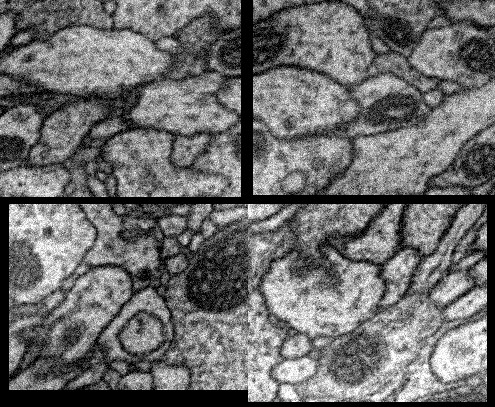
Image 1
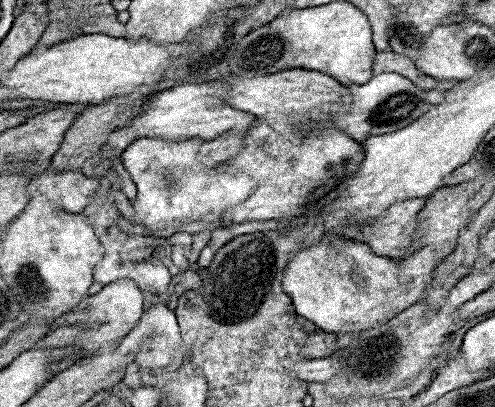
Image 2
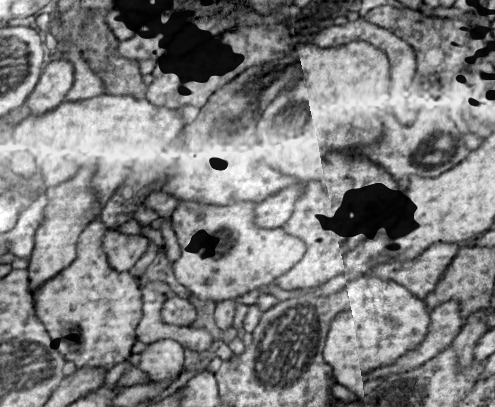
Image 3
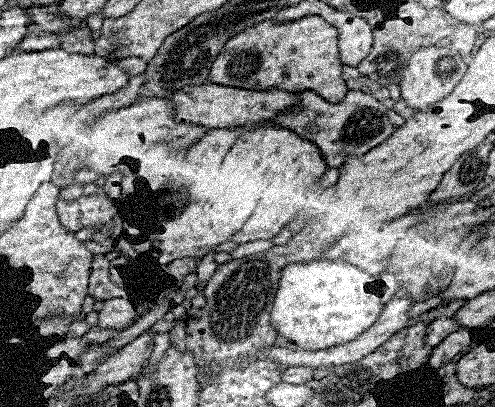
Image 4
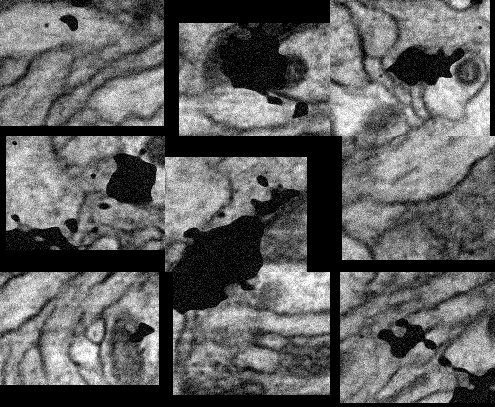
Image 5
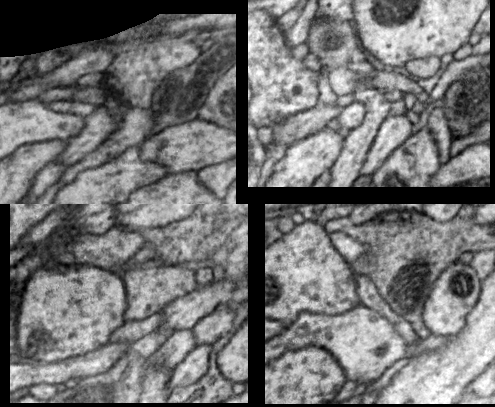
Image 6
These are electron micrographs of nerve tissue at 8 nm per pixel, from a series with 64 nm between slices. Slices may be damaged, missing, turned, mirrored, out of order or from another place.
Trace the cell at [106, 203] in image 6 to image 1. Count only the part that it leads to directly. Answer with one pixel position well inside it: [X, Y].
[184, 107]

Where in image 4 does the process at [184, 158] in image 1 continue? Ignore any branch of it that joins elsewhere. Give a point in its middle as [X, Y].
[210, 153]

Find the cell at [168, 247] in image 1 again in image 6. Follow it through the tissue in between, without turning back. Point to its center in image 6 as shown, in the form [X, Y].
[422, 68]

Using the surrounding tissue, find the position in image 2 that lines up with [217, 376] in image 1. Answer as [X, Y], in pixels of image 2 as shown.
[231, 391]

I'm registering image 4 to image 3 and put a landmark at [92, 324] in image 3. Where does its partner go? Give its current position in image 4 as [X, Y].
[42, 286]

